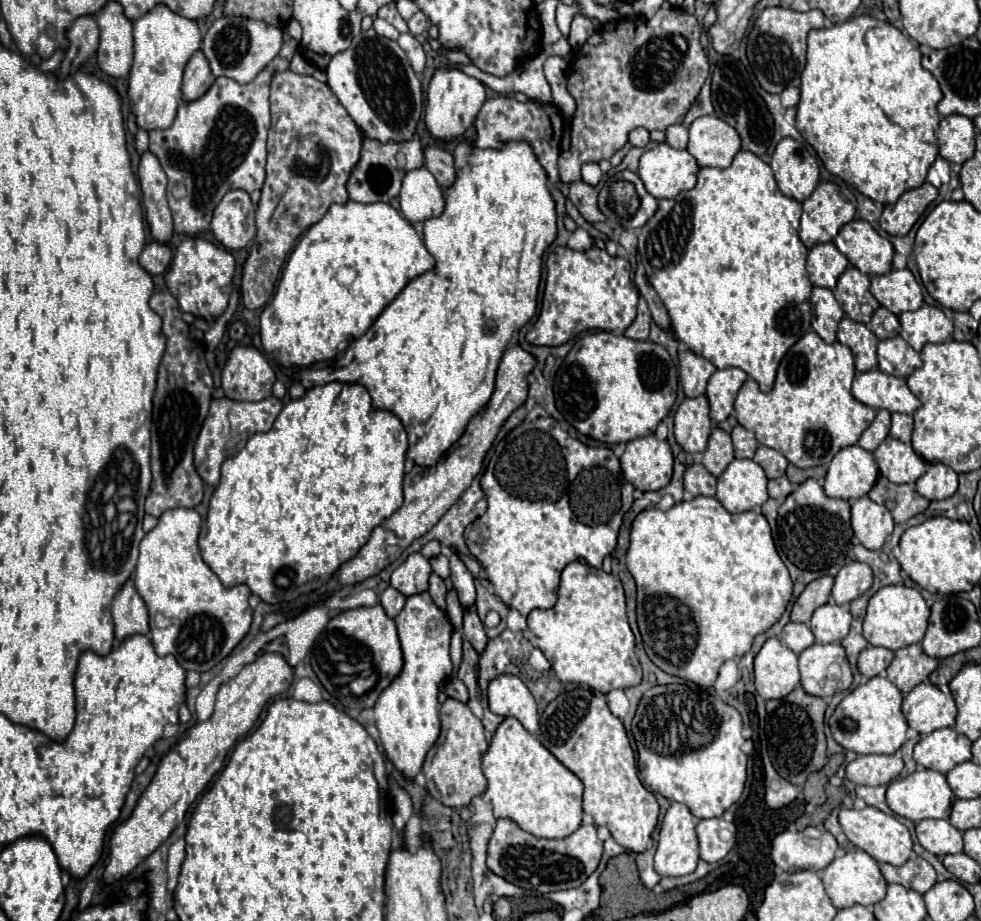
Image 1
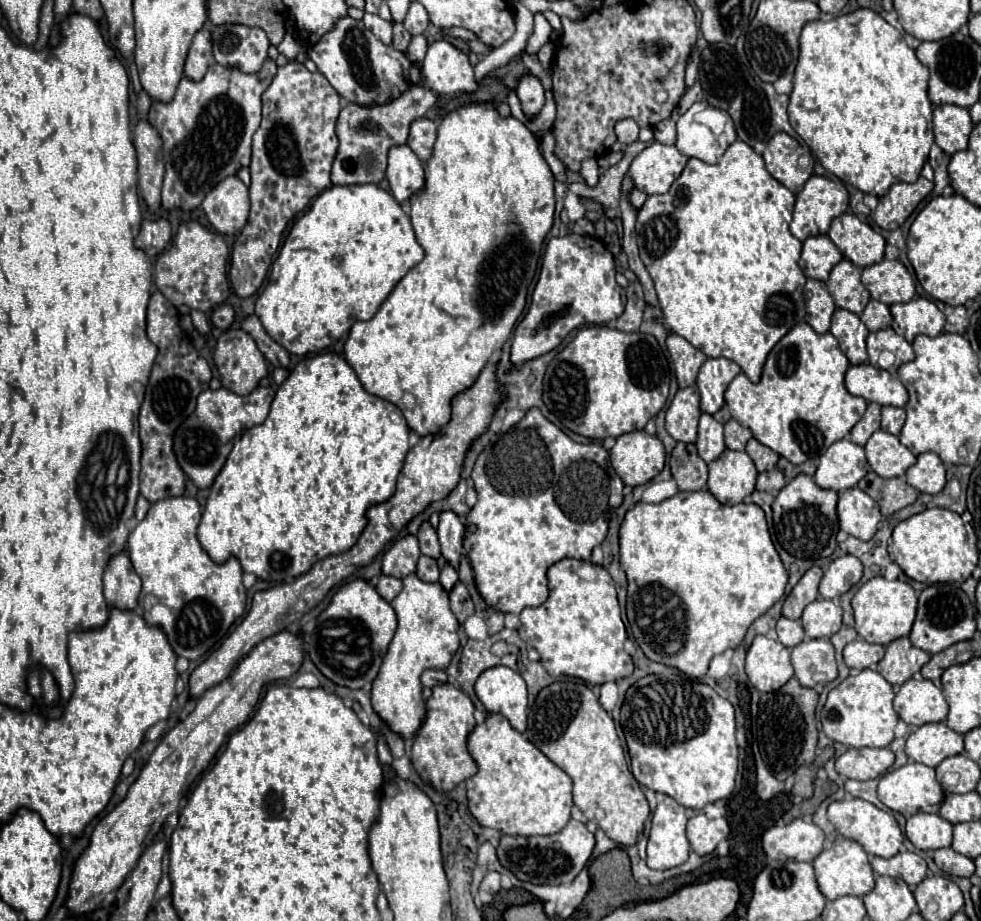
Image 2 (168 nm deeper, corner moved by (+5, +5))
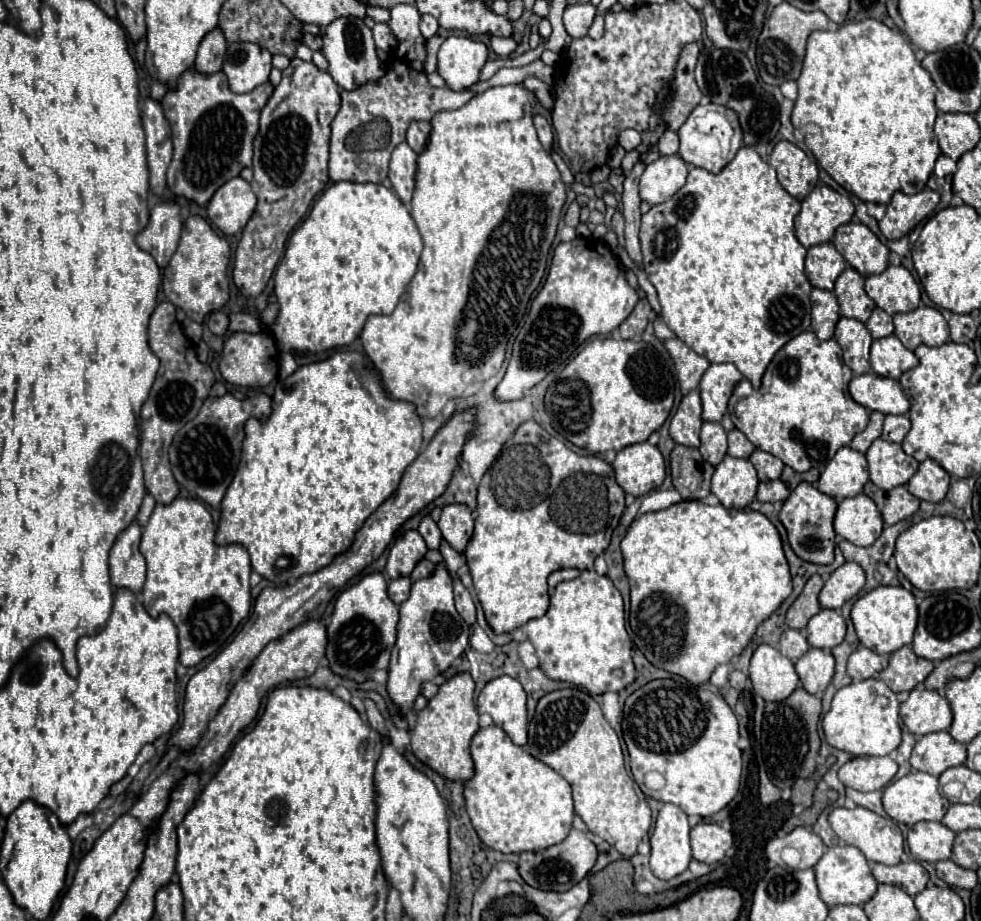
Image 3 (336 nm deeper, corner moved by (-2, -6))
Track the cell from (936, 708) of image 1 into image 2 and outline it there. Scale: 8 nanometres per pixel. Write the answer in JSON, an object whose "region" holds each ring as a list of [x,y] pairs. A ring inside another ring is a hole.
{"region":[[[929,679],[905,681],[893,699],[893,707],[907,725],[925,725],[945,721],[947,701]]]}

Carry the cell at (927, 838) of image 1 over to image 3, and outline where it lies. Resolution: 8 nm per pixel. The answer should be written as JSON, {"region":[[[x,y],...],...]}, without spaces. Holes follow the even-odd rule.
{"region":[[[918,822],[910,828],[906,842],[916,860],[934,864],[952,856],[954,836],[942,822]]]}

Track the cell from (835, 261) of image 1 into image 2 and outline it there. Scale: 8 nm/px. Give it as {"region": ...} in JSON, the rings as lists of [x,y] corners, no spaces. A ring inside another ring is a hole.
{"region":[[[813,235],[803,241],[803,253],[799,265],[805,277],[827,281],[831,269],[843,259],[841,251],[831,243],[827,235]]]}

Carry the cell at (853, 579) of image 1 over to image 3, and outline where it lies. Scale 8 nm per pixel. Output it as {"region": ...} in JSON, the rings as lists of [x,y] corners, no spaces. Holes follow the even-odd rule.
{"region":[[[846,562],[842,564],[832,576],[830,580],[824,584],[818,600],[822,608],[842,608],[844,602],[852,600],[866,582],[866,574],[864,570],[856,564],[856,562]]]}

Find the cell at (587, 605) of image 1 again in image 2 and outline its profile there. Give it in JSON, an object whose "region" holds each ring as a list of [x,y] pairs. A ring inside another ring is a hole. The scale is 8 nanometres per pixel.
{"region":[[[561,559],[551,565],[547,571],[549,579],[549,599],[539,607],[523,609],[519,615],[521,622],[520,637],[527,635],[527,641],[541,655],[541,663],[549,675],[571,675],[583,679],[587,685],[601,685],[605,681],[619,681],[633,673],[631,657],[625,653],[623,643],[627,639],[625,625],[621,619],[621,609],[615,593],[615,585],[611,575],[588,561],[577,559]]]}

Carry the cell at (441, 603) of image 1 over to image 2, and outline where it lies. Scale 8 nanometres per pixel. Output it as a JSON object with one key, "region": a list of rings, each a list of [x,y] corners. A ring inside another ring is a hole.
{"region":[[[421,555],[415,573],[417,573],[417,577],[419,577],[421,581],[429,581],[429,583],[439,581],[439,567],[437,567],[437,559],[427,557],[427,555]]]}

